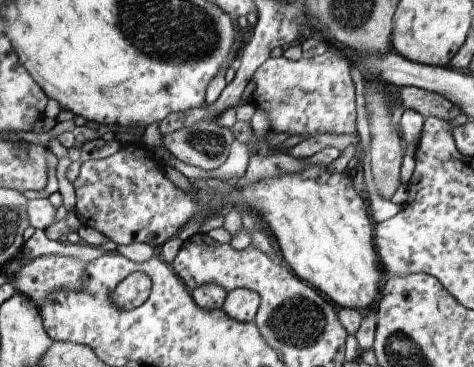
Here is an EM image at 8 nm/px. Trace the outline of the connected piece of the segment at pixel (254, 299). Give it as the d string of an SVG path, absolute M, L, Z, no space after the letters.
M239 288L227 291L222 308L230 318L240 322L250 322L255 320L260 303L261 296L255 290Z

